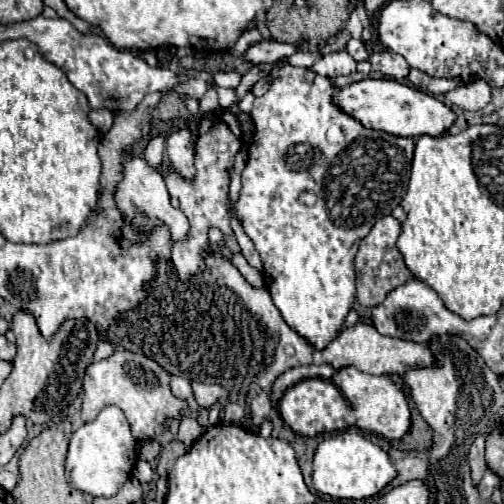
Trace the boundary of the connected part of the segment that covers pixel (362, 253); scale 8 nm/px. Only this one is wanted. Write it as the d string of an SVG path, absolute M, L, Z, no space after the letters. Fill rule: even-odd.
M383 216L381 220L375 222L371 232L361 240L355 256L355 274L357 274L357 300L363 306L369 306L369 308L377 306L377 302L385 300L385 294L389 294L389 290L413 278L413 274L403 262L401 252L395 246L399 234L401 234L401 224L393 216Z

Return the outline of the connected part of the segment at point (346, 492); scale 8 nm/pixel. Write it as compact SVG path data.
M341 430L325 438L313 456L313 486L333 498L361 500L381 492L397 476L389 456L359 430Z

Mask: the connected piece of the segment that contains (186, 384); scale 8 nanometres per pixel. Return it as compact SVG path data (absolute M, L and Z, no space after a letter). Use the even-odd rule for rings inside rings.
M171 376L171 390L173 390L173 394L177 394L177 396L179 396L179 398L183 398L183 400L189 400L189 398L193 398L191 382L189 382L189 380L185 380L185 378Z

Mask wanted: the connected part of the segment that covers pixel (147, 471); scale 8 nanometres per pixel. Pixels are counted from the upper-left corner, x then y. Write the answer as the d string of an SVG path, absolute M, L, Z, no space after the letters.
M139 460L139 462L137 462L133 474L135 474L135 478L137 478L139 482L151 482L151 480L153 480L153 470L151 470L149 462L145 462L145 460Z

